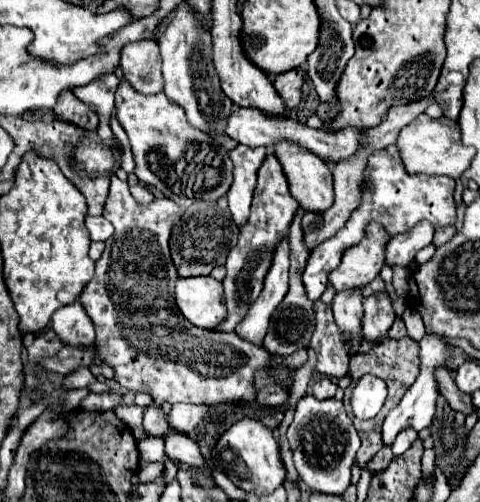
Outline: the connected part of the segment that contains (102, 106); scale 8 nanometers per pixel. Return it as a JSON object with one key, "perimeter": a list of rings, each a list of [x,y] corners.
{"perimeter":[[[114,74],[98,78],[86,86],[74,88],[76,98],[80,98],[86,104],[94,104],[100,110],[100,126],[98,126],[100,138],[112,138],[112,130],[108,126],[108,120],[110,120],[110,112],[114,108],[116,88],[118,88],[118,78]]]}

